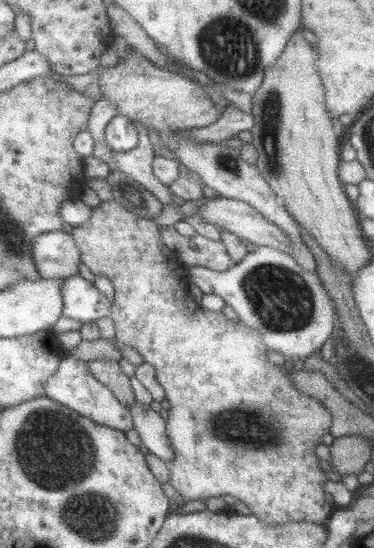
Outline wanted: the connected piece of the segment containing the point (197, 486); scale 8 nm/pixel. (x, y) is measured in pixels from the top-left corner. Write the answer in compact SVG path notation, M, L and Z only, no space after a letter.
M109 199L104 202L102 202L100 205L97 205L94 208L93 216L89 219L89 221L85 222L83 226L77 227L73 229L72 235L77 241L77 245L79 245L79 251L81 251L81 259L83 264L93 273L95 277L103 277L105 276L110 280L110 282L114 285L114 291L116 293L115 295L115 301L113 304L112 309L112 321L115 324L115 335L118 337L119 340L121 340L123 343L126 343L127 345L131 345L134 349L137 349L138 353L141 353L143 355L143 358L145 358L145 363L148 365L151 365L155 370L155 379L159 382L159 385L163 388L164 391L164 398L167 399L168 404L170 405L170 408L168 409L168 416L165 421L168 423L168 436L170 439L170 443L172 444L172 447L174 449L174 458L170 461L167 461L167 467L170 471L170 478L169 483L175 488L175 491L177 491L177 495L181 497L181 501L184 506L192 507L196 504L198 500L203 500L209 497L218 497L218 496L224 496L229 495L232 498L235 498L236 501L241 502L247 506L250 511L251 515L254 515L261 523L264 523L265 525L283 525L284 523L289 523L290 521L305 521L309 523L315 523L315 524L322 524L325 523L325 521L328 519L328 517L331 515L331 512L336 507L332 503L327 503L325 501L325 493L323 493L323 483L325 483L325 471L321 469L319 466L319 458L315 455L315 446L322 443L321 437L325 435L325 433L329 432L330 429L330 423L332 422L332 417L330 416L329 410L318 400L314 397L311 397L310 395L304 394L301 390L298 390L294 383L292 382L292 372L295 371L296 367L293 368L291 371L283 372L281 370L282 368L285 368L284 365L281 367L279 365L271 365L266 359L266 352L265 344L263 343L261 334L254 330L252 327L249 327L248 325L245 325L241 320L238 320L235 322L234 320L229 320L225 318L225 316L220 312L212 312L211 310L203 309L200 306L195 306L190 312L186 310L186 301L185 298L187 298L187 283L185 283L185 279L188 279L188 277L185 277L185 269L179 269L179 263L175 261L175 259L169 259L165 253L171 253L165 245L163 245L163 241L161 241L161 235L159 235L159 225L157 223L154 223L153 221L145 220L143 217L140 217L139 215L136 215L135 213L132 213L129 211L129 208L126 208L122 203L119 203L115 199Z

